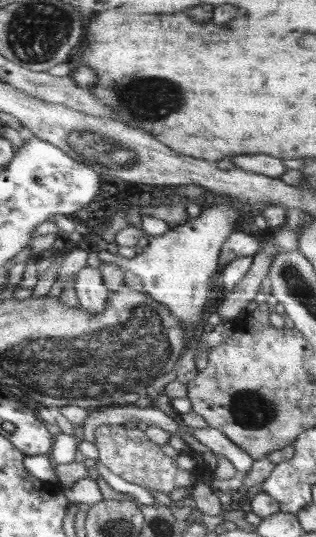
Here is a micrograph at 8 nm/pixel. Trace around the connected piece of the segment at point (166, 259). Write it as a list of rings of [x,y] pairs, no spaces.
[[[224,201],[223,203],[215,203],[214,207],[212,205],[208,207],[207,209],[203,210],[202,213],[192,219],[190,218],[186,223],[176,226],[174,228],[171,228],[168,232],[162,235],[162,237],[159,236],[152,236],[150,234],[147,235],[150,243],[148,247],[144,249],[144,251],[141,254],[138,254],[135,258],[128,259],[128,257],[124,257],[124,255],[120,254],[114,254],[110,253],[108,250],[102,250],[99,251],[99,259],[103,263],[116,263],[116,265],[120,265],[124,271],[131,271],[134,274],[137,274],[141,277],[144,283],[145,290],[148,294],[150,294],[152,297],[156,298],[156,301],[160,301],[160,303],[164,303],[166,307],[169,307],[172,309],[172,313],[176,315],[176,317],[180,317],[180,321],[184,321],[184,329],[186,329],[186,333],[189,334],[189,341],[190,336],[192,335],[192,331],[198,327],[198,323],[202,321],[202,313],[204,313],[204,307],[206,307],[206,303],[210,300],[210,291],[212,291],[212,279],[214,279],[214,273],[216,273],[216,269],[218,269],[218,255],[220,255],[220,247],[223,247],[224,240],[228,239],[228,236],[232,235],[232,231],[234,231],[234,223],[236,223],[236,219],[238,219],[238,211],[232,207],[232,204],[228,204],[228,201]]]

